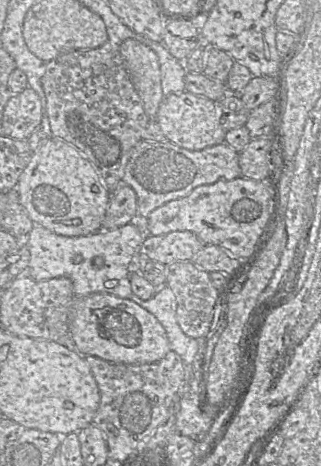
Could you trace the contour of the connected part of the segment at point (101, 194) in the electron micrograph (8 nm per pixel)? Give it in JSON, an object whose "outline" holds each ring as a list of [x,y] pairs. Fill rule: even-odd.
{"outline":[[[50,136],[42,147],[33,152],[19,177],[17,193],[20,203],[36,225],[69,237],[102,230],[110,197],[92,163],[73,145],[55,136]]]}

